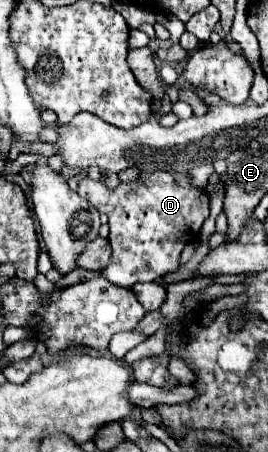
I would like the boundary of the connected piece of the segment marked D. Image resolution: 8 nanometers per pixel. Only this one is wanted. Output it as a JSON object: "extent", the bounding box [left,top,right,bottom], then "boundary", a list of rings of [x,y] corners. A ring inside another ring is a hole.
{"extent":[78,171,210,287],"boundary":[[[142,171],[136,181],[120,183],[114,191],[110,191],[104,181],[82,177],[78,193],[110,219],[108,241],[112,245],[112,259],[102,275],[120,287],[132,287],[140,281],[158,281],[166,273],[176,271],[182,249],[198,239],[202,223],[210,215],[208,195],[192,187],[186,173]]]}

